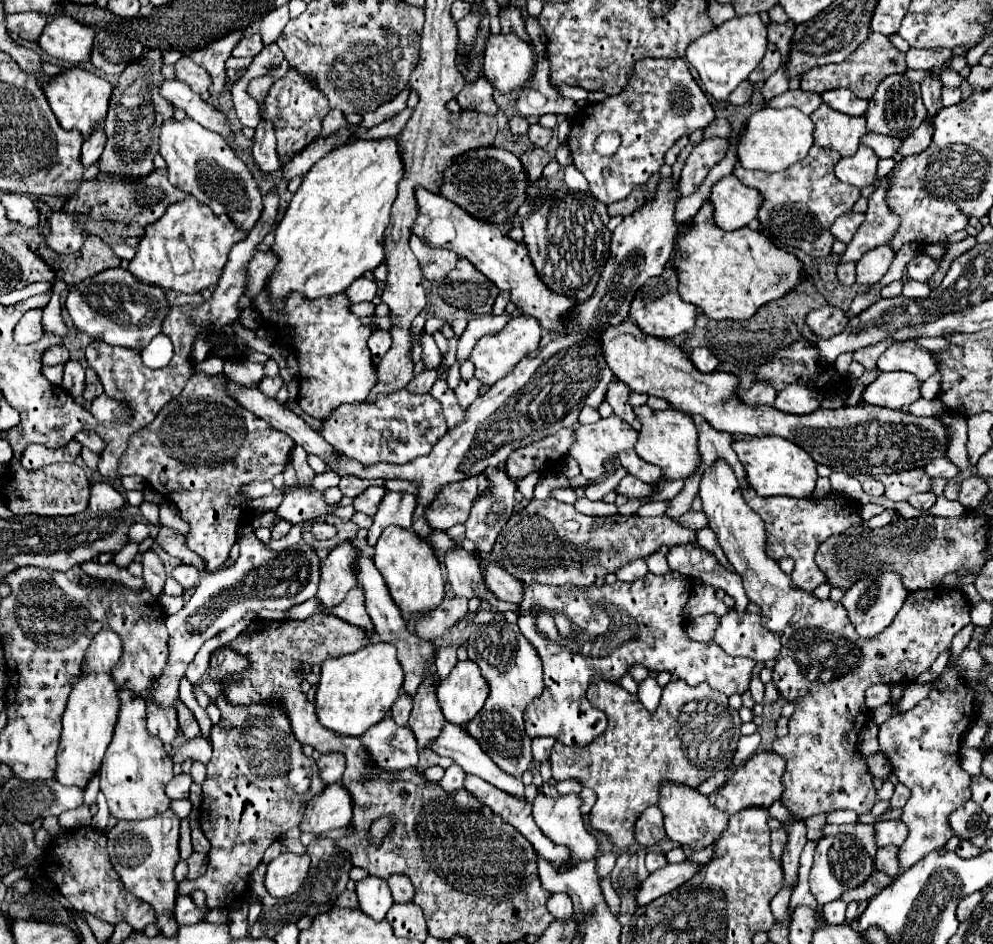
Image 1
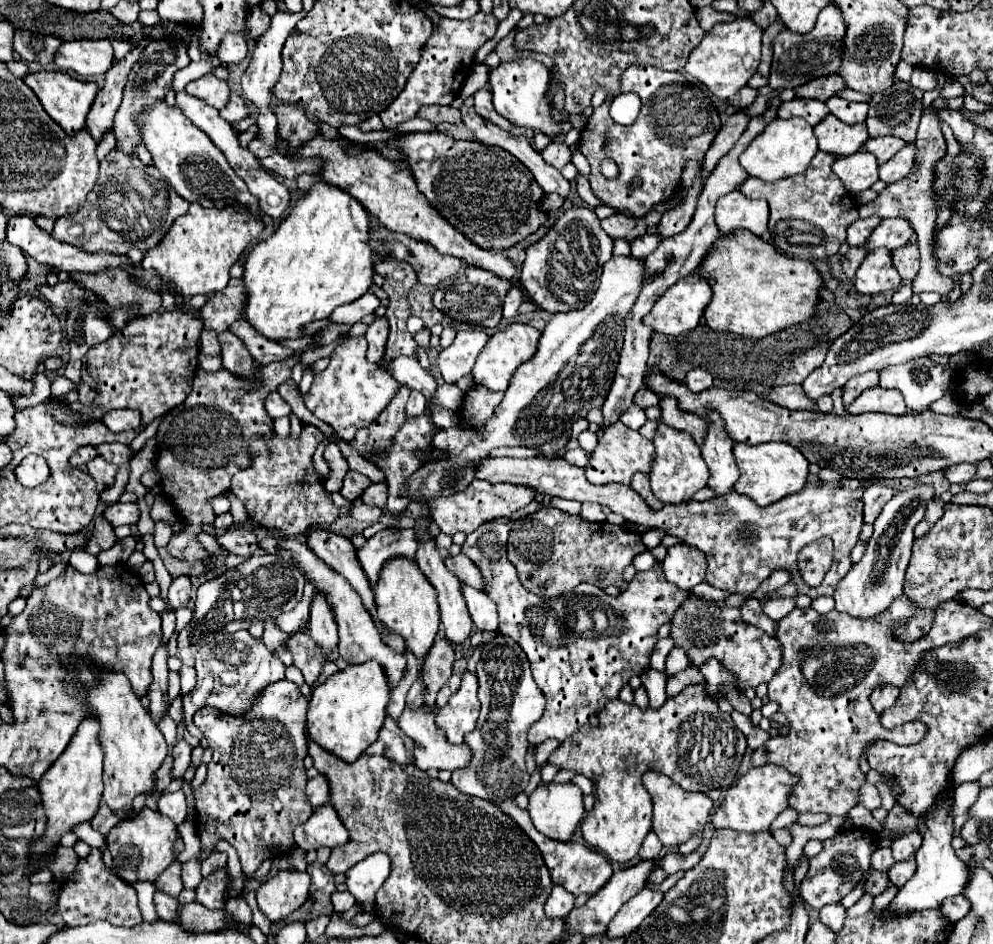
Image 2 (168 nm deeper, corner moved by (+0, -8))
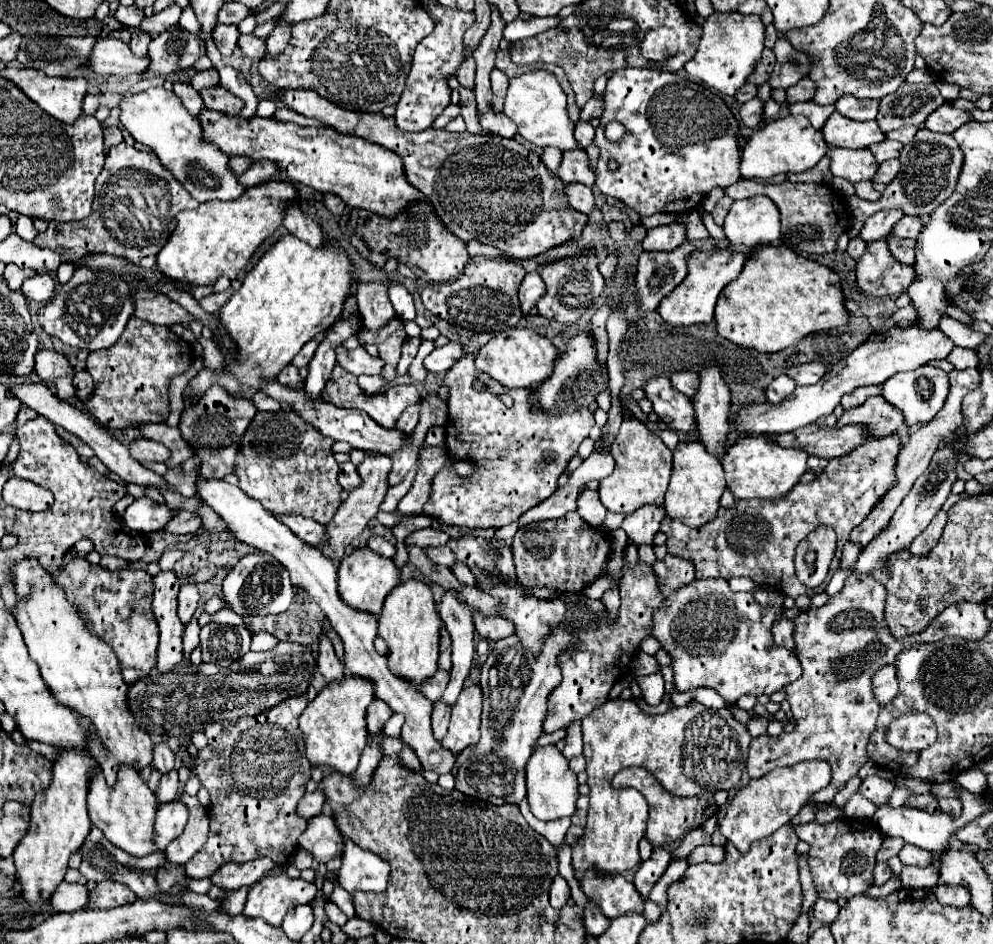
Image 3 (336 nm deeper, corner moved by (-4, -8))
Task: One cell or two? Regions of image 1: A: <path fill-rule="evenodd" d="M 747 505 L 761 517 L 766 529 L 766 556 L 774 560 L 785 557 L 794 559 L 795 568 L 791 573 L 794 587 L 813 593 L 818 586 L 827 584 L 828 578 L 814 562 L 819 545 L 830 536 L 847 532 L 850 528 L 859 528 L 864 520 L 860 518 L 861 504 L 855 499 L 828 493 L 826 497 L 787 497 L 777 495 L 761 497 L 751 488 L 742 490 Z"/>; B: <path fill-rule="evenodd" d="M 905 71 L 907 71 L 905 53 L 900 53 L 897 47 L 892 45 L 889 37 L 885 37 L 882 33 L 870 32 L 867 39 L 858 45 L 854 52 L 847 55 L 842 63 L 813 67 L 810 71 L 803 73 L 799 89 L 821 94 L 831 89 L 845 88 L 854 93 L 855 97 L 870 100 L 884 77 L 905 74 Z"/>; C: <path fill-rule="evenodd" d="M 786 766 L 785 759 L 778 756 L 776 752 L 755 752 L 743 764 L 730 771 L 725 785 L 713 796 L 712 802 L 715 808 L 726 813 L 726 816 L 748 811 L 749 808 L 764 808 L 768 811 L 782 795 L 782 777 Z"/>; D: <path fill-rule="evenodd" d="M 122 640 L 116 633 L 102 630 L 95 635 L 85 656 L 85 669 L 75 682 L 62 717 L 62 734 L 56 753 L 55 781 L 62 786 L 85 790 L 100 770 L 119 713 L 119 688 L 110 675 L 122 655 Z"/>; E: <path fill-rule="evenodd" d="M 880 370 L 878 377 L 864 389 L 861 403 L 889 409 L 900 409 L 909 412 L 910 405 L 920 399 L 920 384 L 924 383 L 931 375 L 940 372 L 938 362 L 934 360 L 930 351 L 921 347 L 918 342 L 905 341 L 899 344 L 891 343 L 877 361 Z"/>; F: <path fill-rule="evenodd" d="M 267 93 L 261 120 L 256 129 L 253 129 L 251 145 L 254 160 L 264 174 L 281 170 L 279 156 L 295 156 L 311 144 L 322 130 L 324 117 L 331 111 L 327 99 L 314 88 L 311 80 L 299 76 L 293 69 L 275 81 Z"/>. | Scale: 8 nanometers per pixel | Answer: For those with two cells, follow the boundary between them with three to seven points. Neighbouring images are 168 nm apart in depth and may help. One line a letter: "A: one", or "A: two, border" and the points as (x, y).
A: one
B: one
C: one
D: one
E: two, border (880, 372), (906, 371), (919, 384)
F: two, border (261, 120), (267, 119), (272, 122), (278, 156)

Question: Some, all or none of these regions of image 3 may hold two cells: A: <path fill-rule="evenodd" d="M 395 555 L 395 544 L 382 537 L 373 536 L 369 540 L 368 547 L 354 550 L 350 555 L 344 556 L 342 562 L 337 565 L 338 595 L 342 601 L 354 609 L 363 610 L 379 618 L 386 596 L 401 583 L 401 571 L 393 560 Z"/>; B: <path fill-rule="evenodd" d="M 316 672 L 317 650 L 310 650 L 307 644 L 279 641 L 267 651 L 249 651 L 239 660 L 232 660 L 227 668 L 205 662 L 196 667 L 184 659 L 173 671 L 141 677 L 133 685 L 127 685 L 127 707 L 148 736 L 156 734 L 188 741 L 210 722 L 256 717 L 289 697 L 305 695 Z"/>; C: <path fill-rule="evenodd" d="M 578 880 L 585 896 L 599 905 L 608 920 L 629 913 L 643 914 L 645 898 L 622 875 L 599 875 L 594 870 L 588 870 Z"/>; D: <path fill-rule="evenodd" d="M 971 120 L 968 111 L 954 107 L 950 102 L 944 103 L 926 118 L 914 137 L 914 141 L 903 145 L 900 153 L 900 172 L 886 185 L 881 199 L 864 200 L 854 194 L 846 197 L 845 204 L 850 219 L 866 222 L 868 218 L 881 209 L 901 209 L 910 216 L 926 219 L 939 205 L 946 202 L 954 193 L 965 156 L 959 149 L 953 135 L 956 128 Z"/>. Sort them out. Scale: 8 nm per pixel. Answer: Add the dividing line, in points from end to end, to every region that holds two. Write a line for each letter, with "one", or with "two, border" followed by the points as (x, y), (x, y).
A: two, border (368, 546), (378, 554), (392, 559)
B: one
C: one
D: two, border (922, 127), (936, 131), (950, 134)

